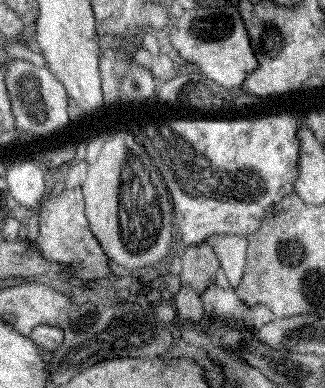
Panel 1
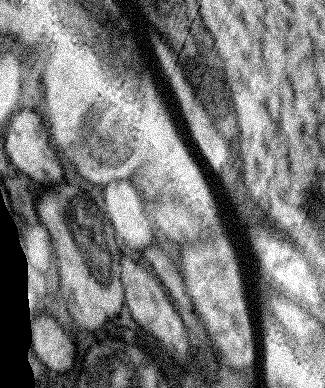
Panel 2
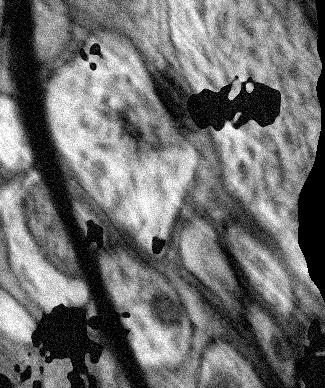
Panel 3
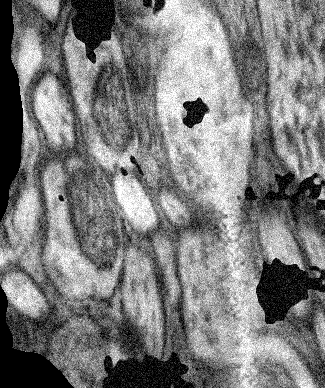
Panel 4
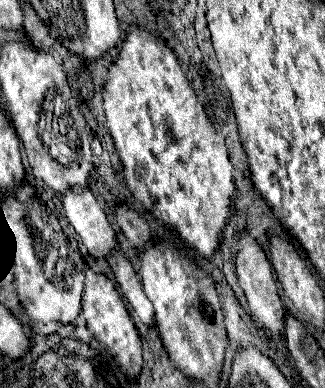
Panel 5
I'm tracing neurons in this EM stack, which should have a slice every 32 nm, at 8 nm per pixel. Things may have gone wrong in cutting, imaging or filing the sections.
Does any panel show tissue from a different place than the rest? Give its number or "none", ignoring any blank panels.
1

